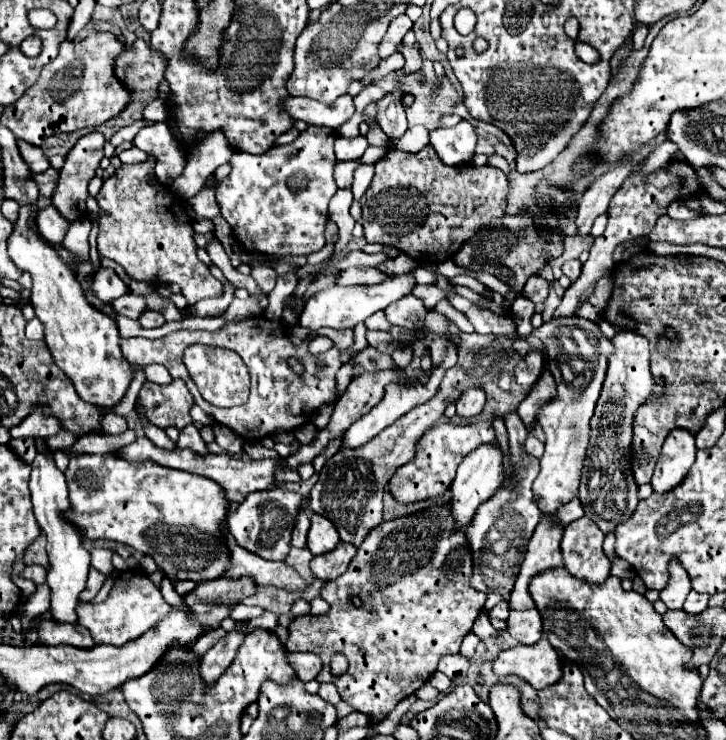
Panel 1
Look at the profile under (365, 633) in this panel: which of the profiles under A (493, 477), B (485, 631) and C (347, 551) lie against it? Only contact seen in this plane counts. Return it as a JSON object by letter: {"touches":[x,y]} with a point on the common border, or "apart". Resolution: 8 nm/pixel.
{"A":{"touches":[452,520]},"B":{"touches":[474,621]},"C":{"touches":[346,569]}}

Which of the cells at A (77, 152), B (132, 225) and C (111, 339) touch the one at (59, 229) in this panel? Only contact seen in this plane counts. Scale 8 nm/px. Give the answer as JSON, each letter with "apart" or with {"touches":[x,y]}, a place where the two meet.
{"A":{"touches":[60,213]},"B":"apart","C":{"touches":[44,238]}}

